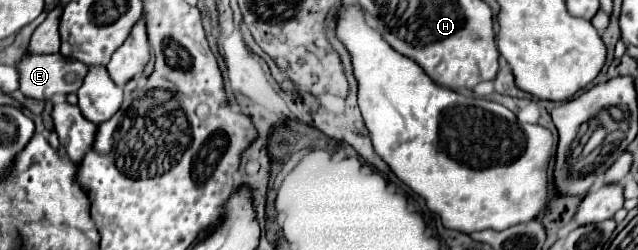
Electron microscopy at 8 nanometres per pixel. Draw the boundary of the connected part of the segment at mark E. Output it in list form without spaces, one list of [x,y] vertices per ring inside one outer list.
[[[25,54],[17,62],[19,90],[33,100],[51,100],[55,94],[77,92],[87,66],[61,54]]]

